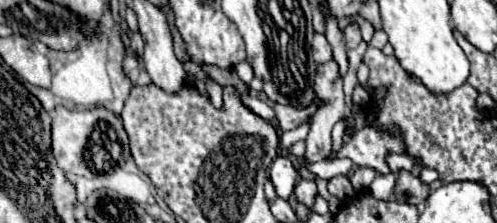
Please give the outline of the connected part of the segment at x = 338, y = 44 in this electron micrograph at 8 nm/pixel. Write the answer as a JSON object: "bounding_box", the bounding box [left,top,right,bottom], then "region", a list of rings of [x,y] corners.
{"bounding_box":[325,17,347,75],"region":[[[333,17],[327,19],[327,29],[325,29],[325,37],[329,41],[329,45],[333,47],[333,57],[337,59],[339,67],[341,67],[341,75],[347,73],[347,55],[345,55],[345,39],[341,29],[337,27],[337,21]]]}

